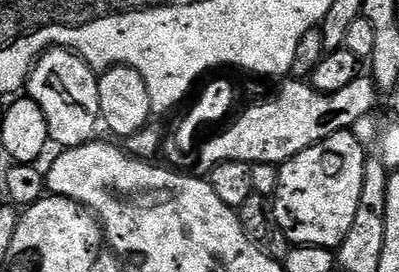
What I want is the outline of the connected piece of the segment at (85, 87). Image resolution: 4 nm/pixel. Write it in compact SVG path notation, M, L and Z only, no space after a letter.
M55 47L43 52L30 72L28 95L40 110L44 110L48 134L55 145L59 144L59 149L75 148L95 139L97 132L94 131L100 128L102 119L98 76L75 52Z

